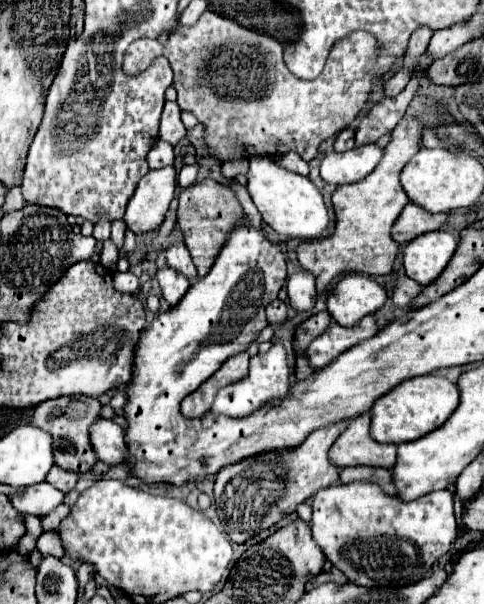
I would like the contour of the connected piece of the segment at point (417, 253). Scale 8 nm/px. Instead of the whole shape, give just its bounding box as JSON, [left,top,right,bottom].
[403,230,457,286]

